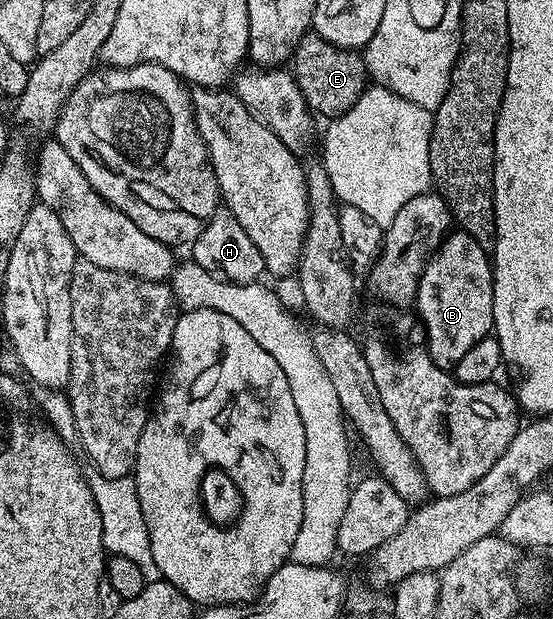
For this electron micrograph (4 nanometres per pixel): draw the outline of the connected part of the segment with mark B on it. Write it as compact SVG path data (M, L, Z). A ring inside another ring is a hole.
M451 230L442 240L437 251L422 271L418 279L418 298L416 300L416 314L426 328L426 348L430 351L432 361L440 369L453 372L457 368L460 357L476 345L476 341L487 338L494 325L494 268L487 248L474 240L467 231Z

